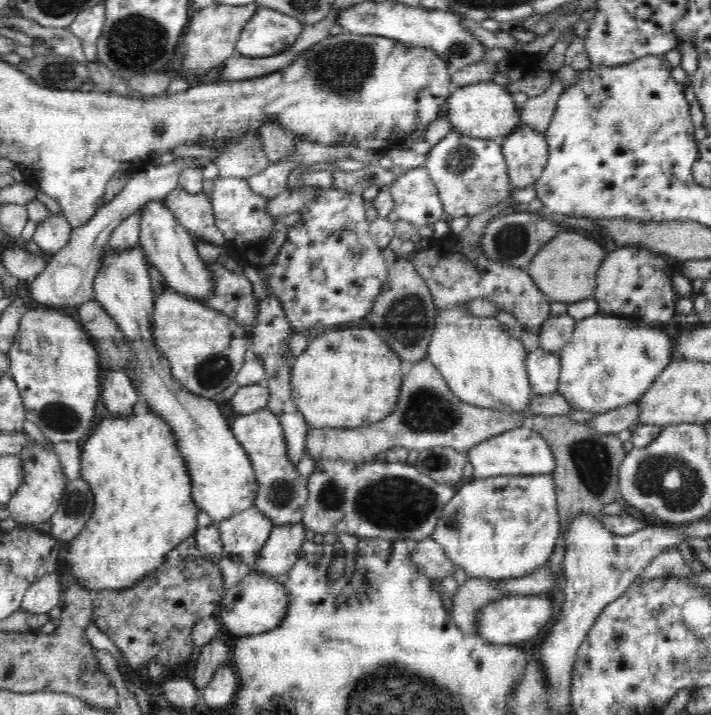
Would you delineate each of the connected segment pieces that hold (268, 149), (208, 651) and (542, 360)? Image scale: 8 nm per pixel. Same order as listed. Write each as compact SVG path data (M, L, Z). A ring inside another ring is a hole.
M272 120L263 123L259 136L269 164L286 158L294 150L295 135L282 129L278 123L272 123Z
M223 629L218 638L197 649L197 655L194 657L195 673L192 679L200 693L208 686L220 664L224 662L233 664L233 661L230 662L230 648L227 641L229 636L230 634Z
M541 348L528 352L525 365L534 395L554 394L558 390L560 359L558 353L546 352Z

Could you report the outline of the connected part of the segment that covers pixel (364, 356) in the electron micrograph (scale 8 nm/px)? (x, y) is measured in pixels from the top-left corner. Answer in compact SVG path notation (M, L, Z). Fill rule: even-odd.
M360 319L346 325L338 325L334 330L325 331L311 339L308 348L292 358L292 398L309 427L354 429L368 426L386 418L394 410L403 381L400 368L402 361L368 320Z

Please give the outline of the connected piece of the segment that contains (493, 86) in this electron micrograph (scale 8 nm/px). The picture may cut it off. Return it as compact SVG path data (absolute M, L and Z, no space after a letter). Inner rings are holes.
M482 82L455 88L446 100L449 120L453 131L470 139L499 141L512 135L521 125L521 109L505 87L496 83Z

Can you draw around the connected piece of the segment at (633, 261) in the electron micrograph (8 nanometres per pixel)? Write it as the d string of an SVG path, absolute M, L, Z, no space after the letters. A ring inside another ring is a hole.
M614 246L610 254L606 253L597 273L593 299L599 306L600 315L623 316L624 318L641 318L648 324L672 324L677 320L676 301L679 297L671 285L672 276L679 273L678 264L670 258L656 254L647 248L635 246Z

